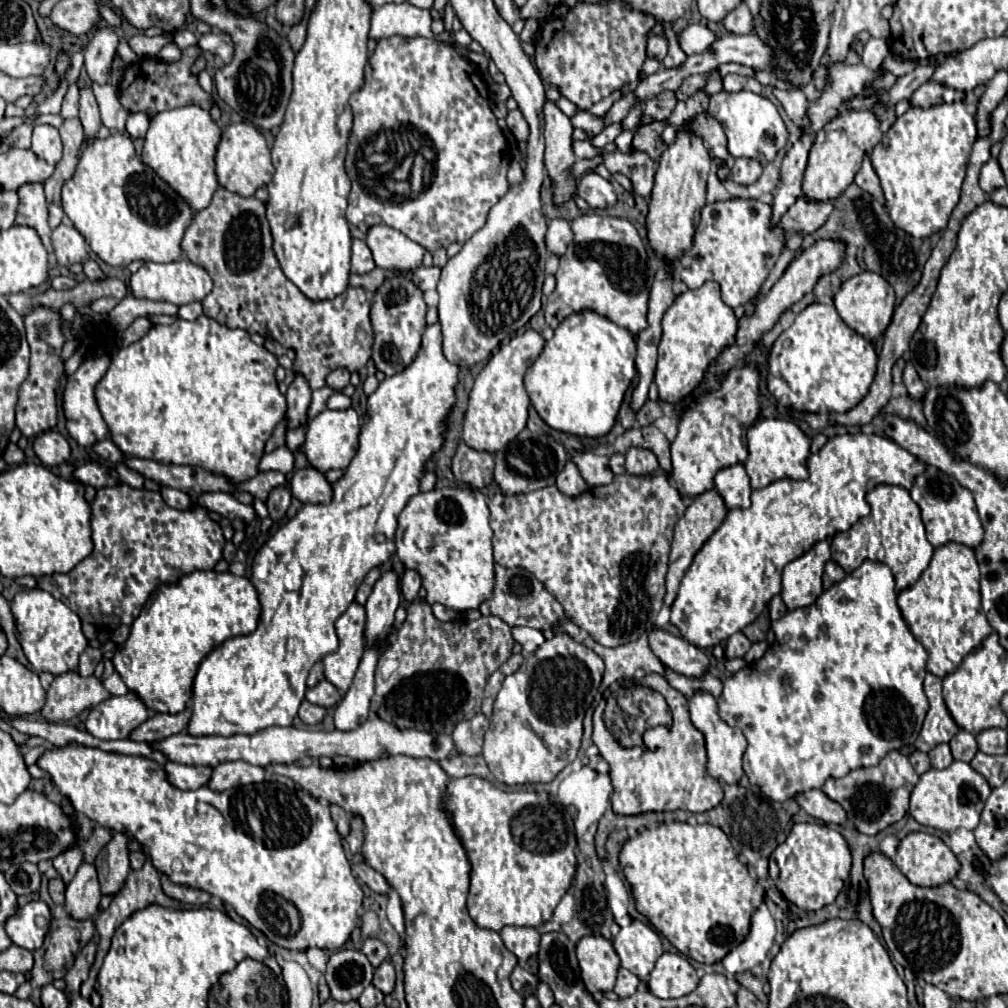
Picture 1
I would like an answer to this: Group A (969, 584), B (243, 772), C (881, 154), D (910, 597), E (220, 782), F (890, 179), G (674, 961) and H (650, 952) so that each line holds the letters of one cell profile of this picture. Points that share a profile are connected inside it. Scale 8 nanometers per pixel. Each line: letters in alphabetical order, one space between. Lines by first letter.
A D
B E
C F
G
H

